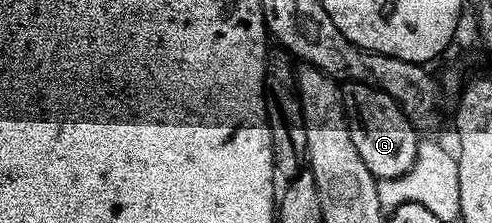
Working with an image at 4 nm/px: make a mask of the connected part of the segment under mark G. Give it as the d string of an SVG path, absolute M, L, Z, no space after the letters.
M363 81L347 82L343 89L344 118L362 163L366 163L373 177L381 181L406 175L416 161L418 133L400 104L390 94L383 93L375 85L365 85Z

